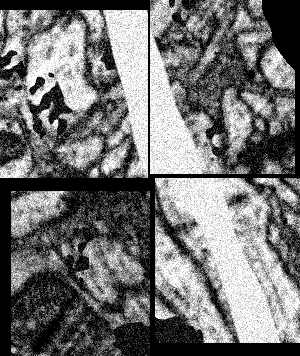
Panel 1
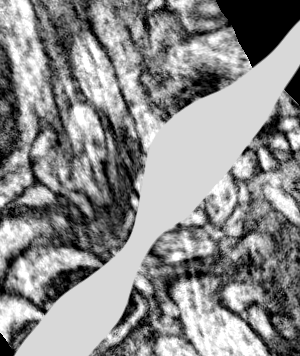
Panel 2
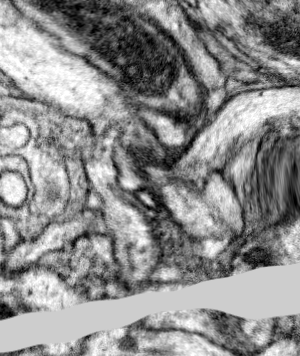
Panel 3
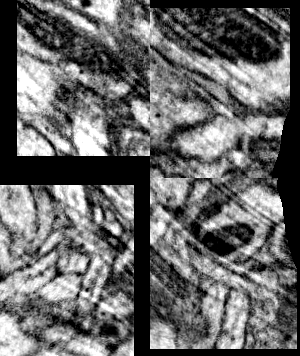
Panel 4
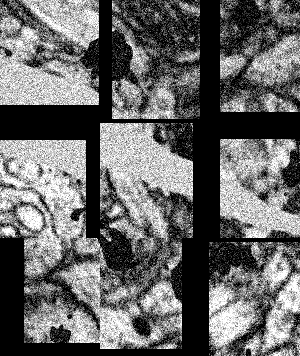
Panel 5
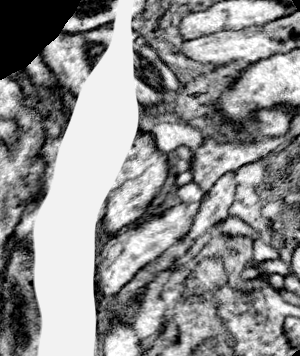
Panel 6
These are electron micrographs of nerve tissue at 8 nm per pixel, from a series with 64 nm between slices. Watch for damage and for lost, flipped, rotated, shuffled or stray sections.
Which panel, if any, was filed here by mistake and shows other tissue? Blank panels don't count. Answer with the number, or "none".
none

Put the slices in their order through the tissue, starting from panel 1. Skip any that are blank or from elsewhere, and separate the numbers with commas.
1, 2, 6, 4, 5, 3

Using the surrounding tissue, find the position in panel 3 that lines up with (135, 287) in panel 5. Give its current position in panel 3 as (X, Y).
(114, 286)

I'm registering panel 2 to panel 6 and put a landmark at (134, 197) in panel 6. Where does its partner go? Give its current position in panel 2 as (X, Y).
(94, 160)

